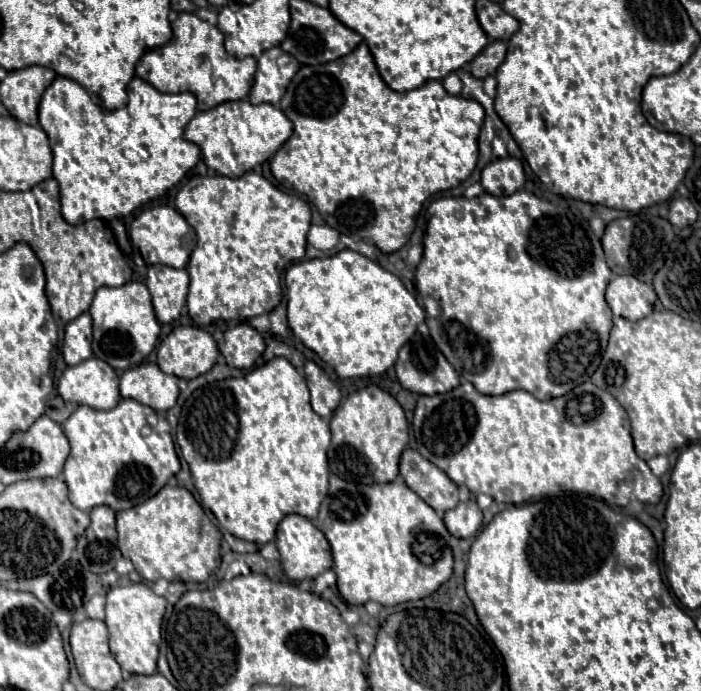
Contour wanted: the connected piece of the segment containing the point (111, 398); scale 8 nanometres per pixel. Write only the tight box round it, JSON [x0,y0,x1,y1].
[58,357,120,409]

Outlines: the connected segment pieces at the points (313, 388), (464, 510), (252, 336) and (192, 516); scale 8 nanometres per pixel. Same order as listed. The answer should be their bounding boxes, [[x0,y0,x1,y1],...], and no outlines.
[[304,361,340,419],[444,499,482,539],[218,323,264,369],[116,485,222,583]]

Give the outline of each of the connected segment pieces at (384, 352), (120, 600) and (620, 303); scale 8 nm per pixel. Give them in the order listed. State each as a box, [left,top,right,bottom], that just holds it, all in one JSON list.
[[284,249,426,377],[106,583,166,675],[606,275,656,321]]

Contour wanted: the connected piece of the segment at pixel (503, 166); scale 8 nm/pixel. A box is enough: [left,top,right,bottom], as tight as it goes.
[480,157,524,195]

